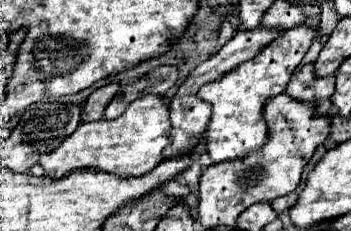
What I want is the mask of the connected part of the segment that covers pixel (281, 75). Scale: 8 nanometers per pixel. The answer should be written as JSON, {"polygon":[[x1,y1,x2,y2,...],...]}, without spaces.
{"polygon":[[307,25,283,31,273,43,263,47,253,59,241,63,241,67,237,67,235,71,229,71,229,75,223,75,213,83,205,83,197,91,199,99,213,105,213,115,203,137,205,137,205,149,215,163,237,159,247,151,253,151,261,147,261,143,265,143,267,125,261,115,263,105,269,97,275,97,285,91,293,69,301,63,315,35,317,31,309,29]]}

